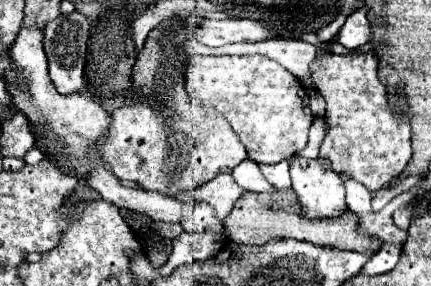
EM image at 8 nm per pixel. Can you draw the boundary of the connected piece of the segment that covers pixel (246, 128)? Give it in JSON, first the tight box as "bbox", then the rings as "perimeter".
{"bbox":[185,56,313,164],"perimeter":[[[195,56],[185,68],[185,88],[191,102],[201,106],[207,116],[223,116],[231,124],[247,148],[249,160],[257,164],[277,164],[307,146],[307,134],[313,122],[307,92],[289,70],[267,56]]]}

